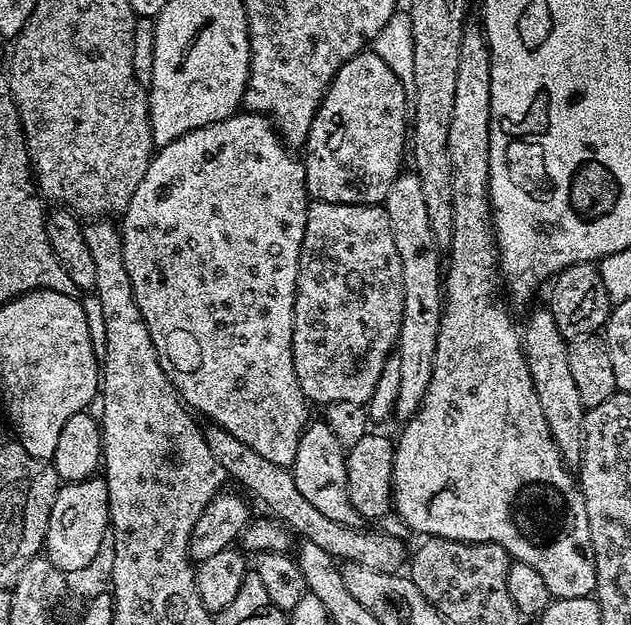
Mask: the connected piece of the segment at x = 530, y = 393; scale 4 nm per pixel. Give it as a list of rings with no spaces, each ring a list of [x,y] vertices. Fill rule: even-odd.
[[[465,24],[462,35],[462,48],[458,54],[458,80],[454,86],[454,111],[450,114],[450,183],[454,190],[454,235],[450,239],[450,247],[446,251],[446,272],[442,277],[442,308],[440,310],[440,326],[438,327],[438,347],[434,351],[434,371],[430,375],[430,387],[426,387],[426,395],[422,399],[420,409],[403,426],[400,438],[395,438],[396,455],[394,457],[394,475],[392,476],[392,500],[395,516],[400,516],[414,532],[429,537],[454,539],[455,541],[481,541],[501,545],[509,558],[530,563],[534,571],[546,579],[546,587],[556,599],[578,599],[591,597],[596,592],[596,560],[594,547],[590,539],[590,523],[586,519],[586,503],[580,493],[580,486],[573,470],[566,464],[559,447],[554,443],[550,427],[546,423],[546,415],[542,415],[542,403],[538,403],[538,395],[534,391],[534,383],[530,379],[528,364],[524,358],[522,333],[512,322],[506,306],[500,302],[502,293],[502,278],[498,264],[498,246],[492,224],[492,205],[488,201],[488,176],[490,175],[490,51],[484,30],[479,24]]]

